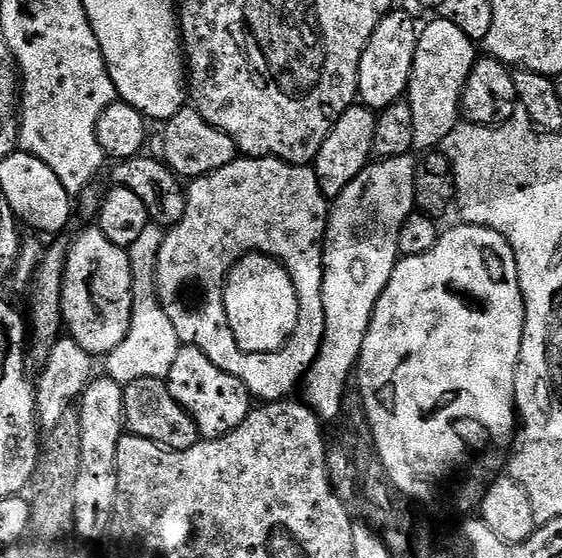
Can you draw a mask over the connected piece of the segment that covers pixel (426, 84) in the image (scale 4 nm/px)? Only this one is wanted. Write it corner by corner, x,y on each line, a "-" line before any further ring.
437,17
420,28
405,96
413,111
414,147
418,152
436,148
458,126
460,97
477,58
475,47
474,40
467,39
453,22

